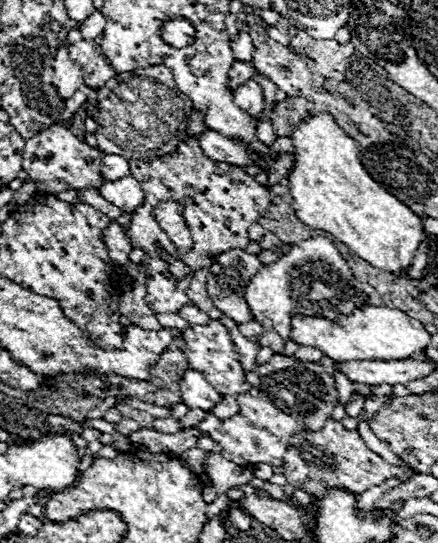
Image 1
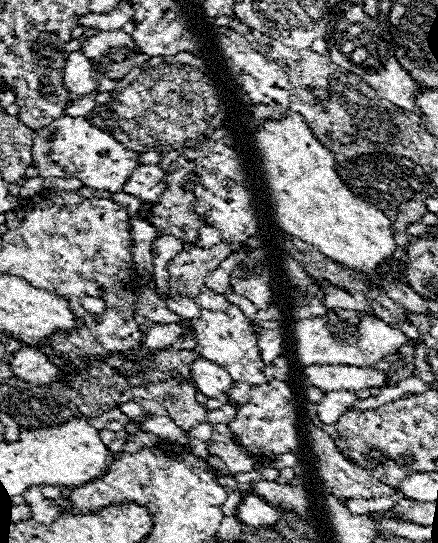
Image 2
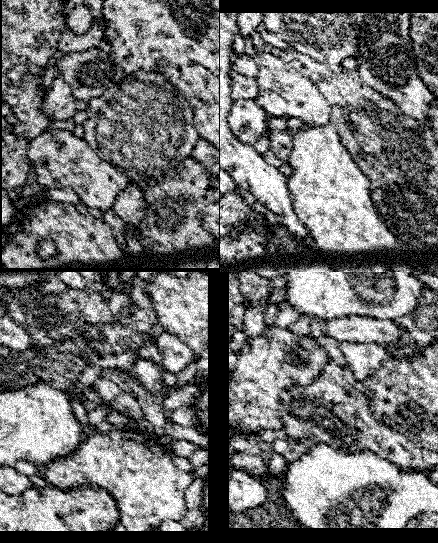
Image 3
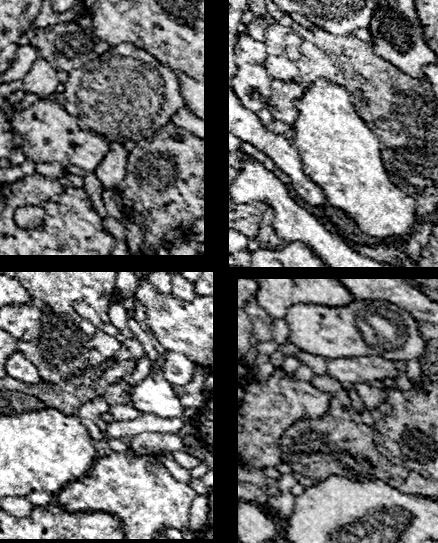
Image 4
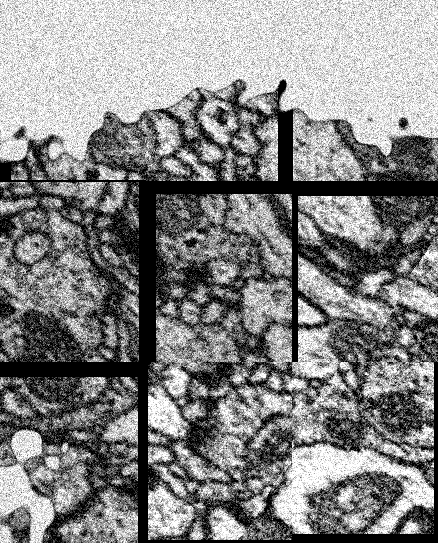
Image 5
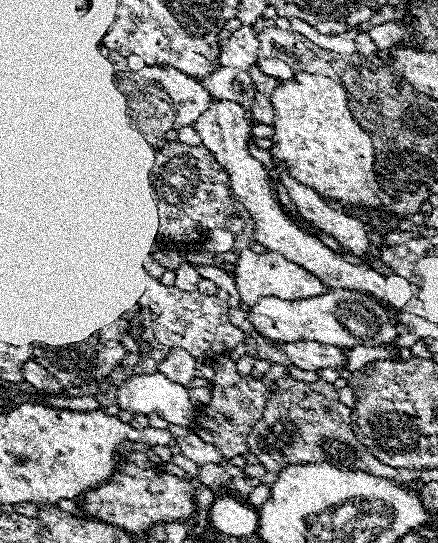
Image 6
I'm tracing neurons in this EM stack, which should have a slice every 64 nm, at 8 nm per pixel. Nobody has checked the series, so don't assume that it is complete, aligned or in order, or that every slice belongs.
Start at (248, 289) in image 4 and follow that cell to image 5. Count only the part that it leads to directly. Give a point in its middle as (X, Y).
(212, 315)

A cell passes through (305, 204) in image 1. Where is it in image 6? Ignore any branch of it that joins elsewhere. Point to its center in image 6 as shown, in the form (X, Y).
(314, 135)

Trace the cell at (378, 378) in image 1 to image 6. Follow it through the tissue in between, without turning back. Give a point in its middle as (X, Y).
(311, 357)

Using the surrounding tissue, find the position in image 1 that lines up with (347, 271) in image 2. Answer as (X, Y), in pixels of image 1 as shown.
(372, 263)

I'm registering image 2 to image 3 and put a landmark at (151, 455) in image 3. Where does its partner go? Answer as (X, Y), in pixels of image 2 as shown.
(186, 468)

